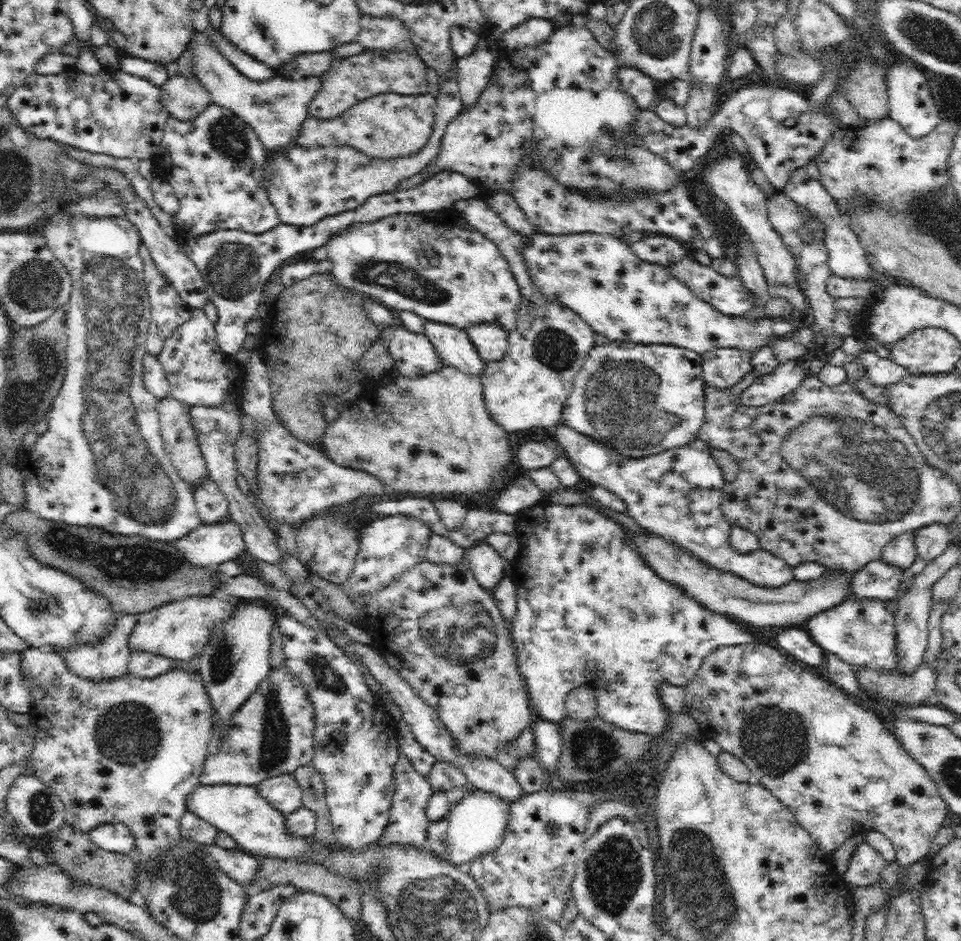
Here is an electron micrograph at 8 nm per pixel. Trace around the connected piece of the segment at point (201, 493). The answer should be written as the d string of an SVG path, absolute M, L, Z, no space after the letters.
M210 478L193 487L197 513L206 524L216 524L229 516L229 502L220 487Z

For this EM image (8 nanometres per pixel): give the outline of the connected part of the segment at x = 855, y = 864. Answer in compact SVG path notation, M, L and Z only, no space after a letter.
M866 842L858 845L849 862L842 878L846 882L854 884L855 887L864 888L874 885L879 880L880 872L887 864L885 859Z

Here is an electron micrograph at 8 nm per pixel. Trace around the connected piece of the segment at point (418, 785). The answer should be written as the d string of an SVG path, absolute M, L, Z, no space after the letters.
M404 754L399 755L394 766L394 795L390 808L390 821L386 831L379 836L376 844L379 846L414 846L424 850L427 843L428 802L435 794L430 787L430 782L422 776Z

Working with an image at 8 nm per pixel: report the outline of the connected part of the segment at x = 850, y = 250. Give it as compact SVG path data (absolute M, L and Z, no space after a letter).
M806 167L796 168L790 174L790 180L788 180L781 191L785 194L785 199L793 200L796 204L811 210L823 222L825 228L823 243L827 248L828 266L832 274L842 278L850 277L854 279L874 279L876 277L877 274L874 270L871 270L864 249L856 233L849 225L848 219L840 213L836 201L834 201L832 195L822 186L822 183L818 180L813 180L806 173Z

